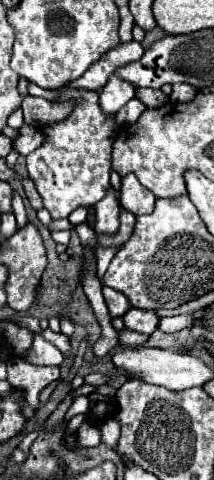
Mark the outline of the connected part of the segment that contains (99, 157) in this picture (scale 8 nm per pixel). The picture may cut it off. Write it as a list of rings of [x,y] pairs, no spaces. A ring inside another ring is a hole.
[[[59,88],[61,96],[55,98],[53,102],[75,102],[75,110],[61,122],[53,122],[47,126],[41,126],[39,130],[43,130],[43,144],[27,154],[25,158],[25,166],[27,166],[27,174],[31,178],[31,182],[35,184],[39,196],[43,198],[45,208],[49,210],[49,214],[53,218],[67,218],[75,208],[83,206],[87,210],[91,210],[99,200],[105,198],[107,190],[109,190],[109,174],[111,174],[111,144],[115,140],[115,120],[107,118],[107,114],[103,114],[101,106],[99,106],[99,94],[95,90],[83,90],[83,88]]]

